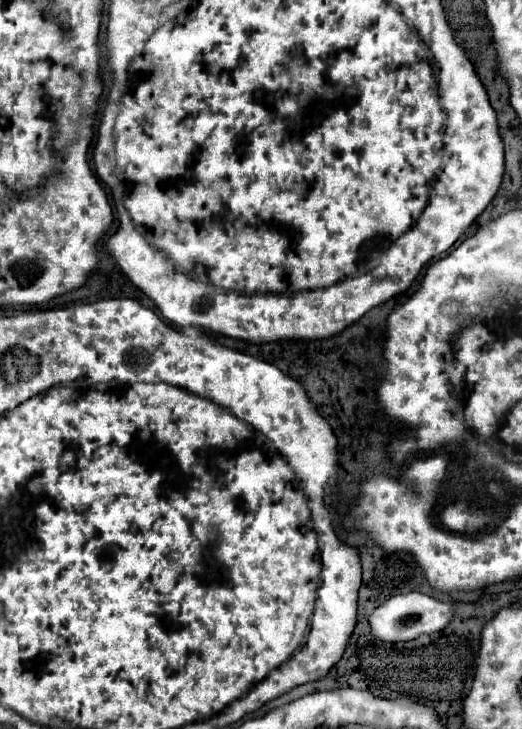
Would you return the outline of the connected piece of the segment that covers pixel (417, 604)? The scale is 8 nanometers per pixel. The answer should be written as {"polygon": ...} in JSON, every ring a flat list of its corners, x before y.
{"polygon":[[409,592,409,594,391,596,385,604,375,608,375,612,369,616,369,624,371,624,373,638,385,642,405,642,421,634,433,634,443,630,451,622,451,618,453,618,453,604,435,600,433,596,421,592]]}

